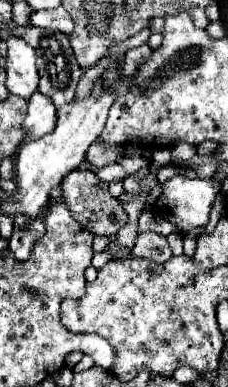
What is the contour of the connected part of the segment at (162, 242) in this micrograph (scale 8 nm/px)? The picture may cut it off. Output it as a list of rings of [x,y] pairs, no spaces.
[[[144,232],[144,234],[138,234],[132,256],[152,260],[154,264],[164,264],[164,262],[168,262],[168,258],[172,258],[172,250],[170,250],[166,238],[158,236],[156,232]]]

